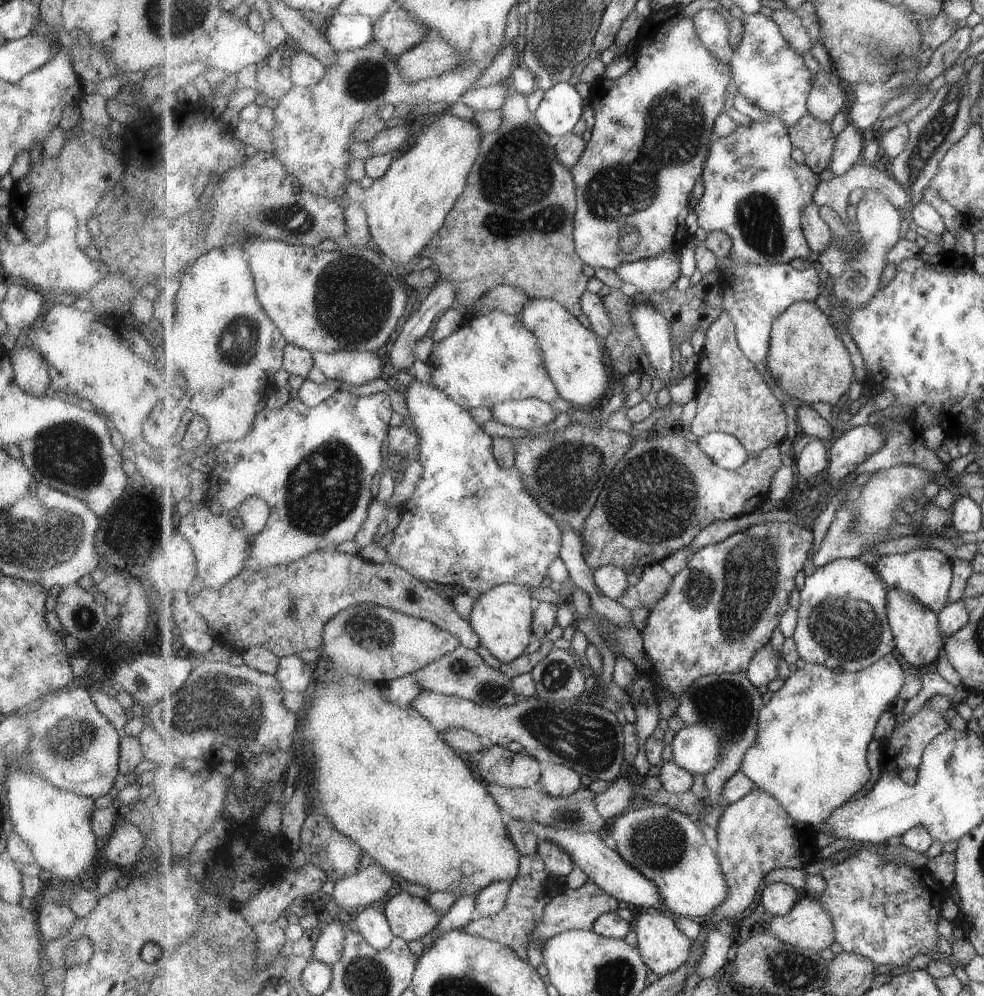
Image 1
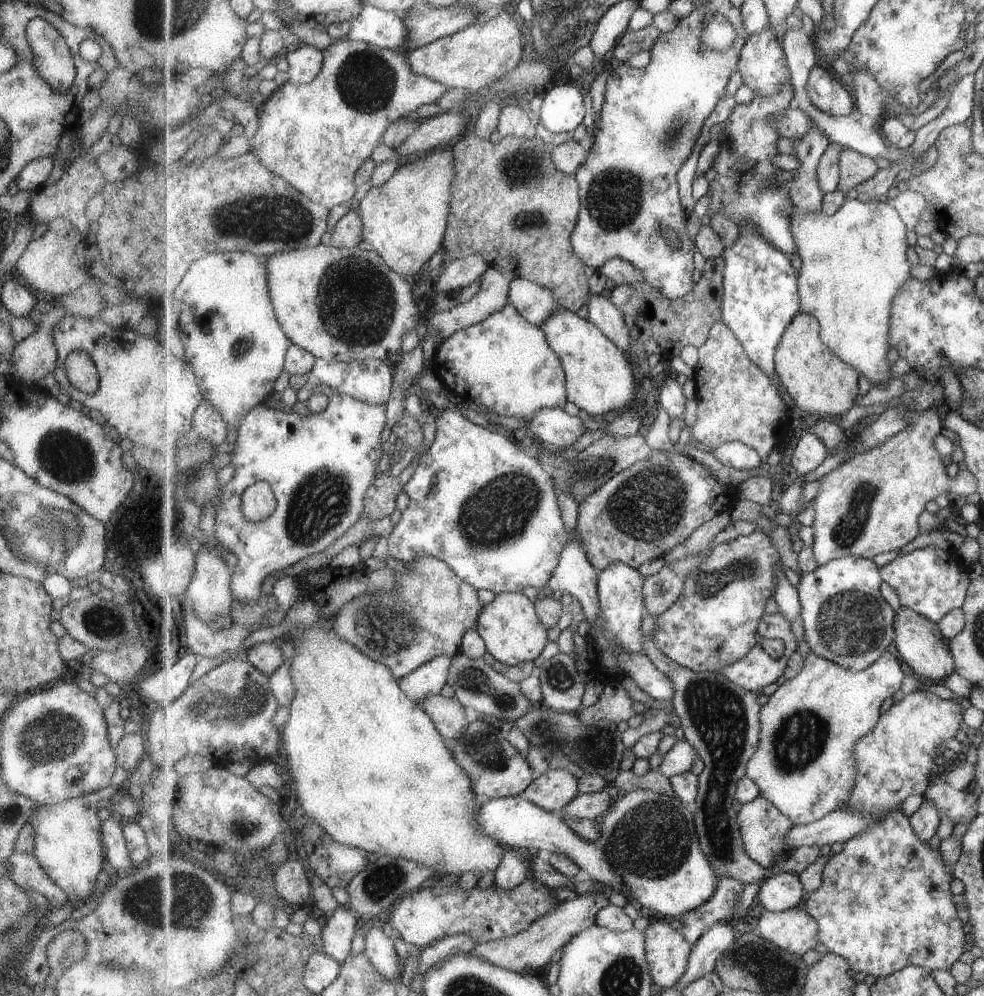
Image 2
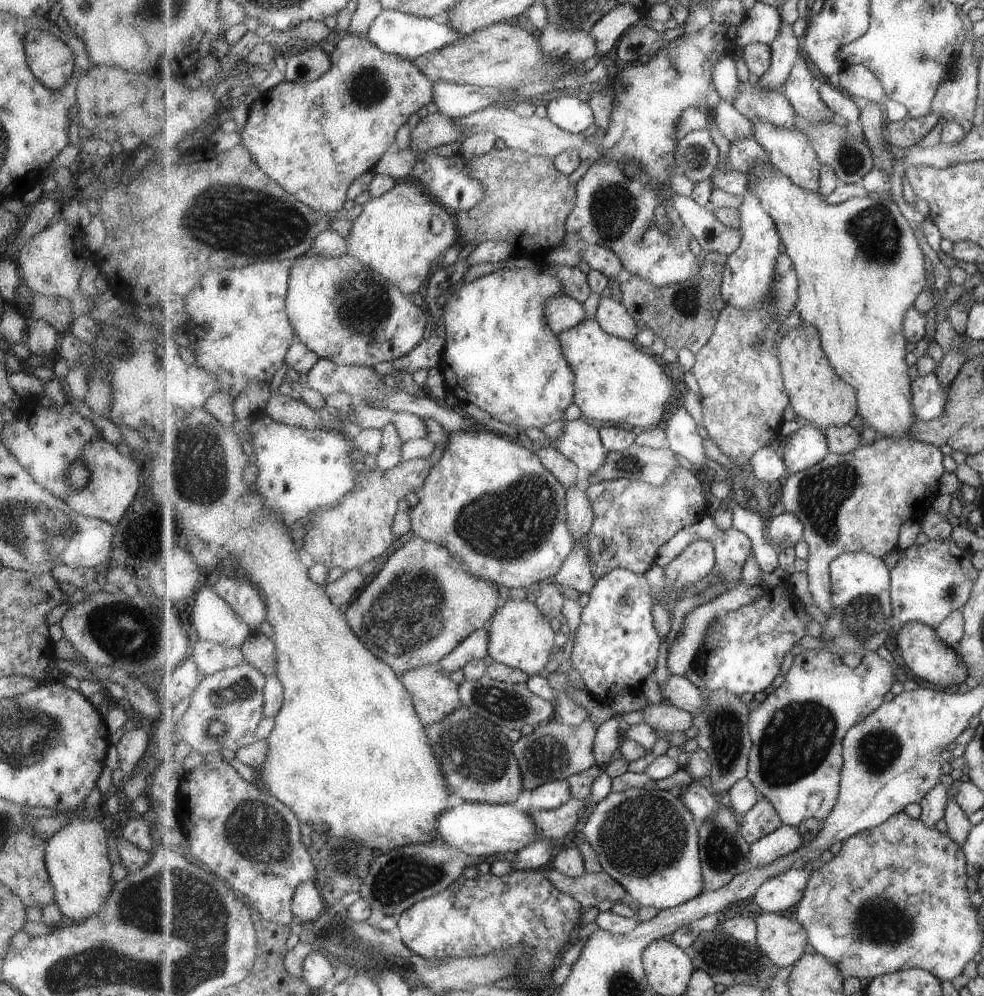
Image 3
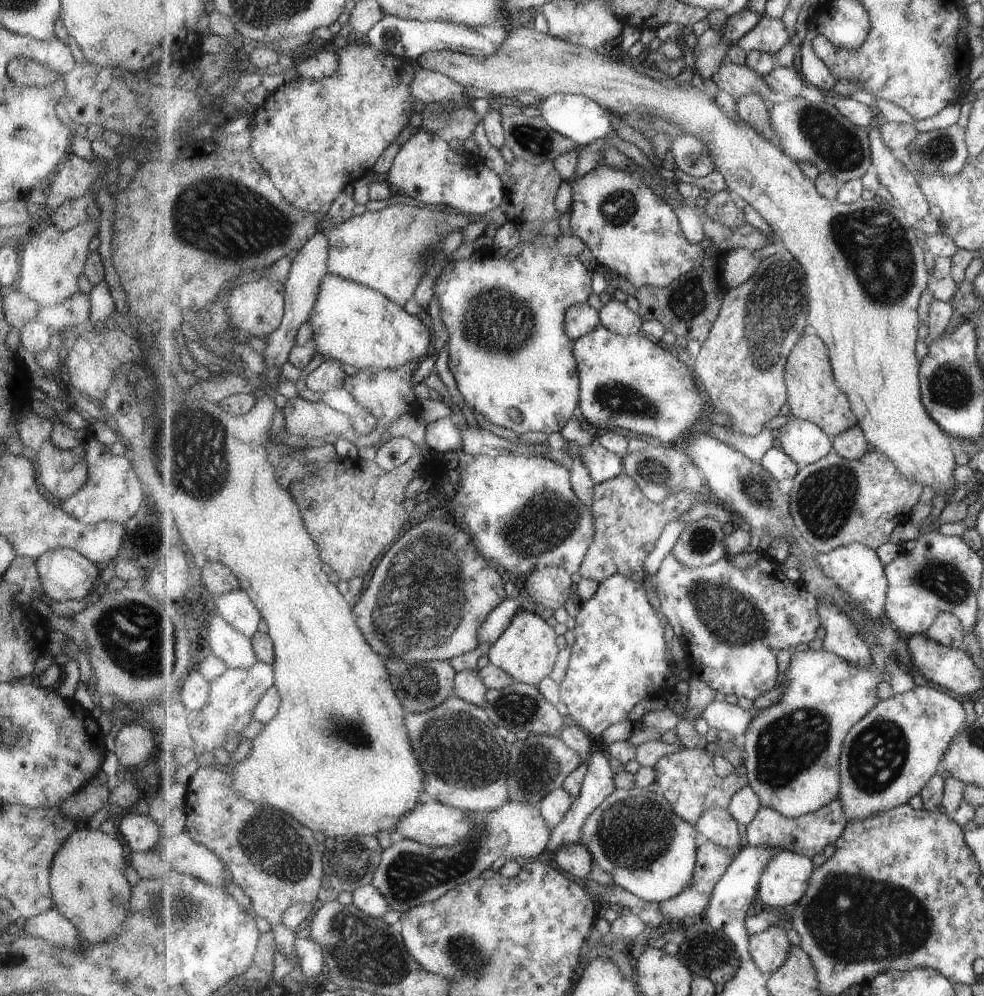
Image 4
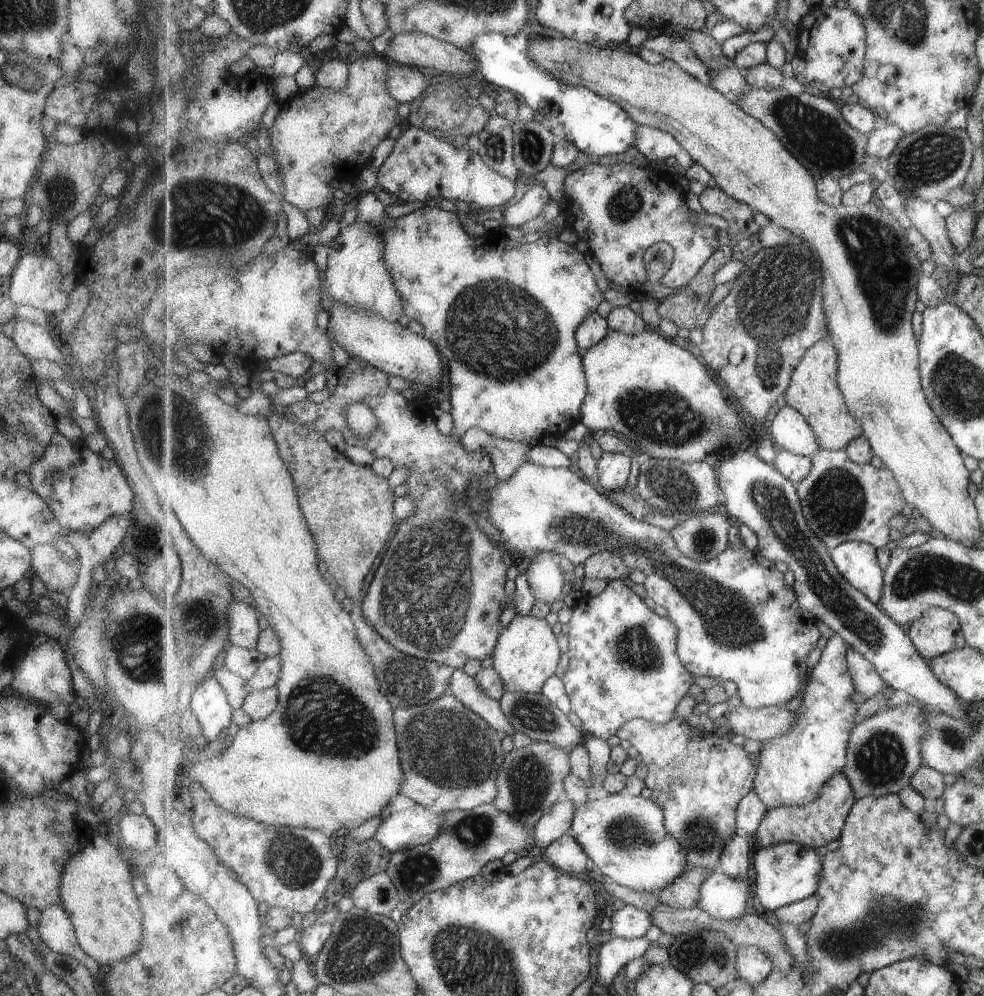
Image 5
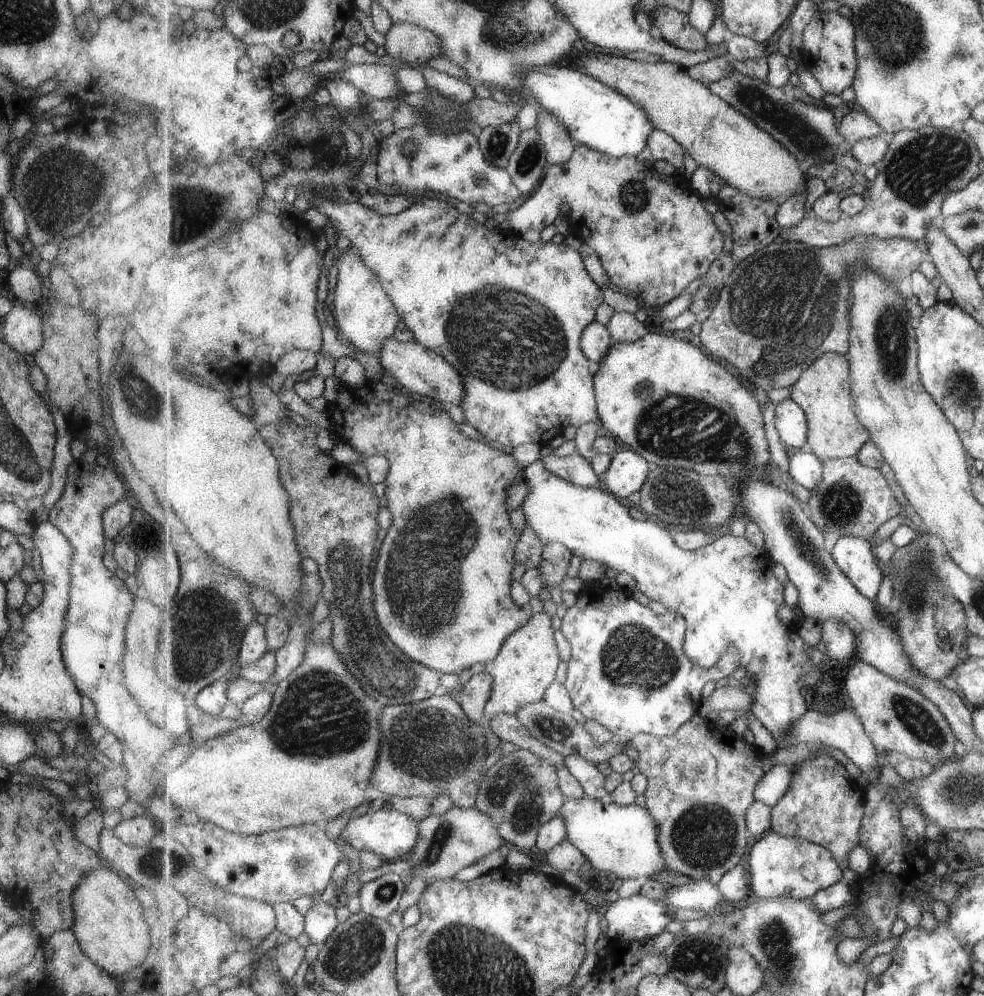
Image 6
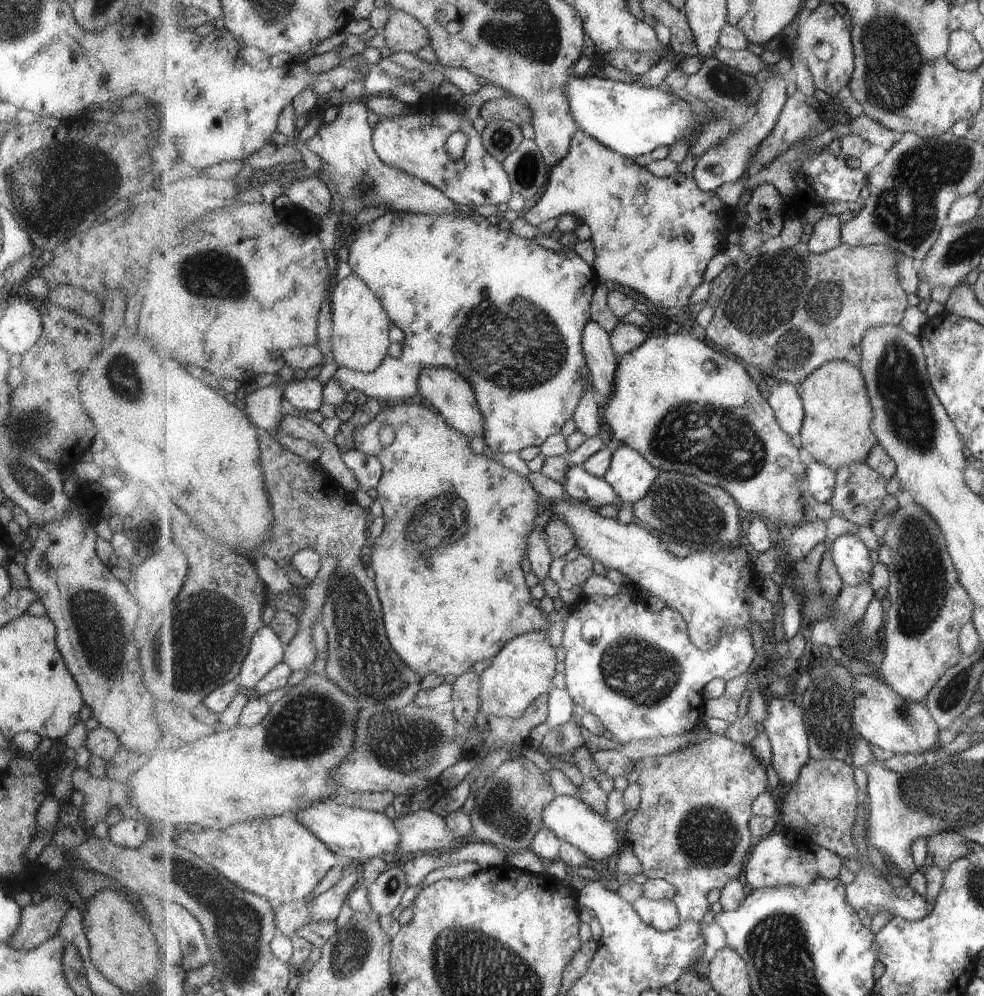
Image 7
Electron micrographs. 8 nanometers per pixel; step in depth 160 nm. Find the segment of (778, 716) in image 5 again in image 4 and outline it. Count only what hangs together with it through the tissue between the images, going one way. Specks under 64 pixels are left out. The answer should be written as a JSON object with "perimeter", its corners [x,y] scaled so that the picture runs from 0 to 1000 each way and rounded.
{"perimeter":[[[737,703],[725,704],[717,709],[714,721],[721,730],[729,734],[740,733],[755,743],[769,714],[767,711],[756,713],[753,709],[741,707]]]}

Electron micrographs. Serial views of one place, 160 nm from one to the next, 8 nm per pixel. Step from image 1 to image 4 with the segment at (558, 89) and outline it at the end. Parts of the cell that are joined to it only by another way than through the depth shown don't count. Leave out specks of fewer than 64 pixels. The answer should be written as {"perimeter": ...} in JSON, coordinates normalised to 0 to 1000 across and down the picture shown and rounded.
{"perimeter":[[[572,93],[558,95],[548,110],[550,110],[550,117],[564,133],[580,138],[586,147],[601,145],[609,139],[613,141],[615,137],[619,137],[625,131],[621,124],[621,114],[624,116],[625,114],[612,104],[592,95],[573,95]]]}

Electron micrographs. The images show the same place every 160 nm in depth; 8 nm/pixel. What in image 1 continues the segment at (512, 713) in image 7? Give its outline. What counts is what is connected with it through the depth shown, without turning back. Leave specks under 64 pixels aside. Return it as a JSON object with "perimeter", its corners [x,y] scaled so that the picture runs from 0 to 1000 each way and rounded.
{"perimeter":[[[513,585],[484,597],[484,605],[478,614],[477,624],[486,635],[490,648],[497,653],[509,667],[521,665],[534,655],[542,641],[543,614],[546,607],[540,592],[536,589]]]}

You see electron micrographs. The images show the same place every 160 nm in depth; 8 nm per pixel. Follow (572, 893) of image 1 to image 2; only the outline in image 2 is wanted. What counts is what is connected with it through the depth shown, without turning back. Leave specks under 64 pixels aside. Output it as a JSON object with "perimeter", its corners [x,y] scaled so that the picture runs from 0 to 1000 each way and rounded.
{"perimeter":[[[619,895],[584,899],[568,907],[563,915],[549,920],[535,935],[486,948],[479,958],[490,960],[505,970],[525,976],[542,976],[544,972],[554,972],[566,954],[571,954],[586,939],[605,930],[609,915],[620,909],[619,900]]]}

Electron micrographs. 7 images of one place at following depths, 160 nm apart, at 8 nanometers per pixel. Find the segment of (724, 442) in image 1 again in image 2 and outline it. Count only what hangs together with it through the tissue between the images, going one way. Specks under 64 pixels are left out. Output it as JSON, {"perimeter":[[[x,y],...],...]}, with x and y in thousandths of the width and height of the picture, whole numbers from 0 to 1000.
{"perimeter":[[[743,443],[723,451],[722,454],[734,466],[749,472],[769,472],[777,465],[769,452],[754,444]]]}

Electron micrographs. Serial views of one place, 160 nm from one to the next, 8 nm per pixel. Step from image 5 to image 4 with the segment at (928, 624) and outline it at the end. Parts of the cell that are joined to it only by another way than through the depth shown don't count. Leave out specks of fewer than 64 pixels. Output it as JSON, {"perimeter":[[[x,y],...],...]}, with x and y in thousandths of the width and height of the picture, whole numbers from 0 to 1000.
{"perimeter":[[[956,615],[940,637],[954,647],[983,653],[979,630],[980,627],[973,617]]]}

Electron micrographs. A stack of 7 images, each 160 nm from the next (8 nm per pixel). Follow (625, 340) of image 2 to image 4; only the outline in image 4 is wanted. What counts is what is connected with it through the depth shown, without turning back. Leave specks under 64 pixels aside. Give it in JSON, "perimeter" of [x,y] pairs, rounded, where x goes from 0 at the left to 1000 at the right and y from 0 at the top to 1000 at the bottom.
{"perimeter":[[[623,299],[623,301],[620,301],[610,312],[610,320],[612,323],[612,326],[615,329],[618,329],[621,331],[621,333],[627,334],[628,336],[646,336],[651,332],[651,327],[653,327],[653,320],[652,317],[646,313],[643,310],[637,309],[635,304],[629,303],[629,301],[626,301]]]}

